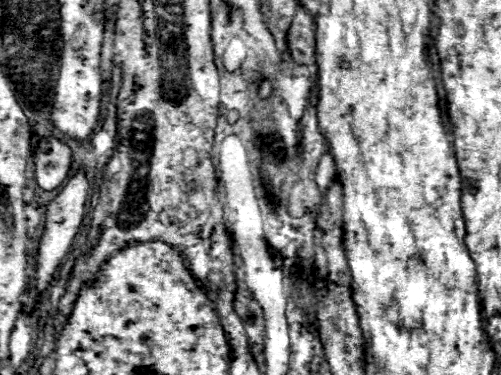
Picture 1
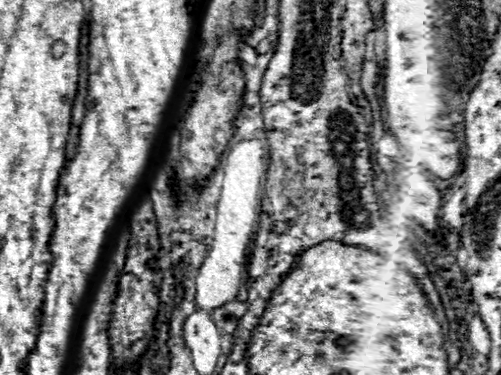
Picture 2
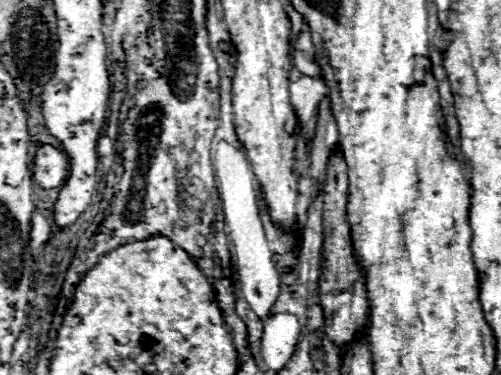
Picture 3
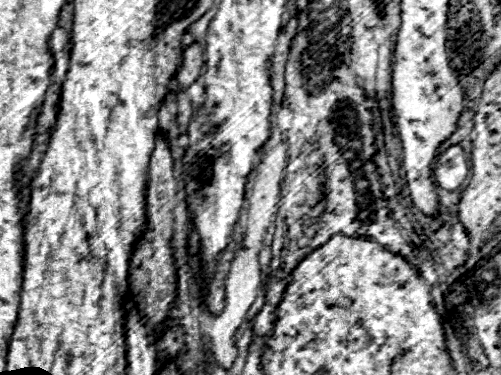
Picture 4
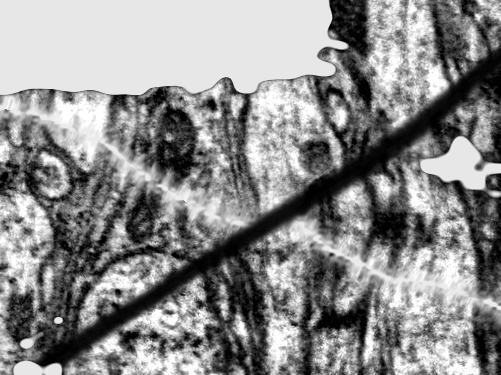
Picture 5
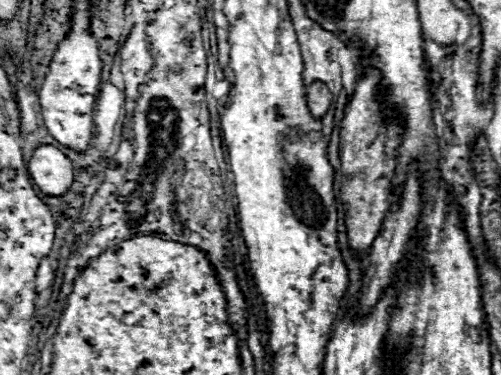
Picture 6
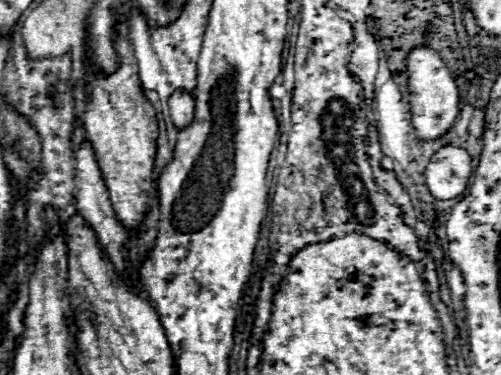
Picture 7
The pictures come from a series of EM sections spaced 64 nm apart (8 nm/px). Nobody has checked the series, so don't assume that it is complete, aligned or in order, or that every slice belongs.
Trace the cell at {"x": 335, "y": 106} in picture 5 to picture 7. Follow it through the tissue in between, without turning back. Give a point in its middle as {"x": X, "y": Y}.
{"x": 182, "y": 106}

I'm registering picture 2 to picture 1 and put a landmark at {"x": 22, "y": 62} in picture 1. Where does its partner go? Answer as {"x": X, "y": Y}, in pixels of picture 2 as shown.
{"x": 467, "y": 49}

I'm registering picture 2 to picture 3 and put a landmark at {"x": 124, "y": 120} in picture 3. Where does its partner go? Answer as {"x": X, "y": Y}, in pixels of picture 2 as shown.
{"x": 364, "y": 123}

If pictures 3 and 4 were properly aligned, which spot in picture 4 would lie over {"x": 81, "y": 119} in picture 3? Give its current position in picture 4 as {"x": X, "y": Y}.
{"x": 419, "y": 119}

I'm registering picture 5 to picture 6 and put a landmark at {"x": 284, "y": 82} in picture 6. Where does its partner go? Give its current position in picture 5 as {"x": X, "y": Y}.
{"x": 302, "y": 102}

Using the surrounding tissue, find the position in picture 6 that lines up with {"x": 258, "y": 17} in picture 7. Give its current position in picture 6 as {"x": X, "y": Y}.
{"x": 242, "y": 17}

